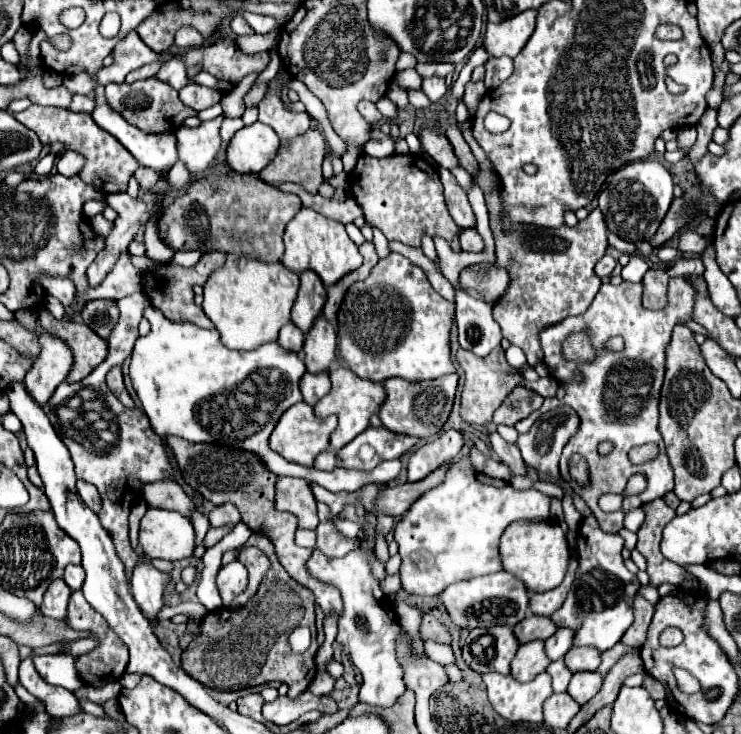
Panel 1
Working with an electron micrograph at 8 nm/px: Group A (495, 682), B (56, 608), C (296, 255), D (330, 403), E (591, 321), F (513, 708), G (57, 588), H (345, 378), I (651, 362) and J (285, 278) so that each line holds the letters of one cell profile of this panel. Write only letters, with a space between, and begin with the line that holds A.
A F
B G
C
D H
E I
J

